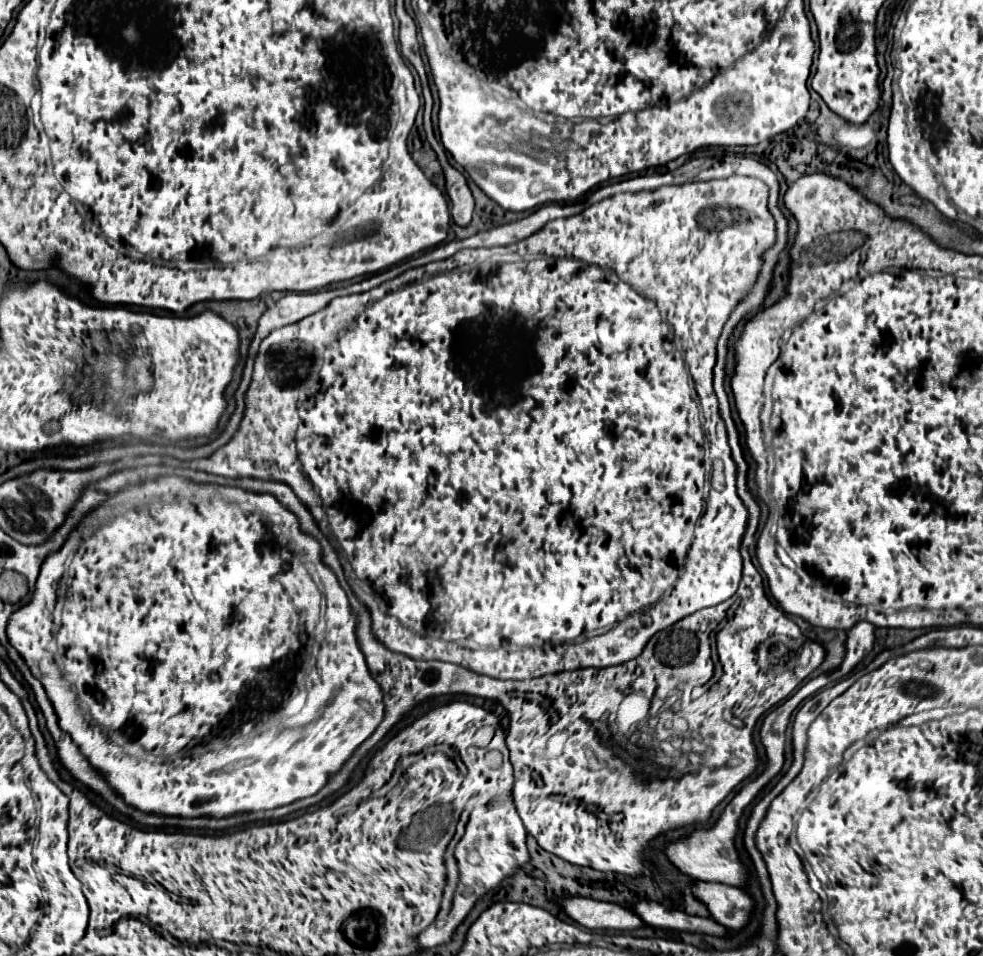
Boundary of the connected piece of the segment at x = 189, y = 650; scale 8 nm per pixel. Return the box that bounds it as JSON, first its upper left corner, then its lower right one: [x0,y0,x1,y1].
[7,476,385,818]

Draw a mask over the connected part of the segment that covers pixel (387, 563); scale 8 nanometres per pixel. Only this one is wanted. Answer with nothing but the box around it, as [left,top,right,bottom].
[183,176,775,680]

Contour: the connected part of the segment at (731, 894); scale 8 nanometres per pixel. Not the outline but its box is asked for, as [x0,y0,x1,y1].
[691,880,753,930]

